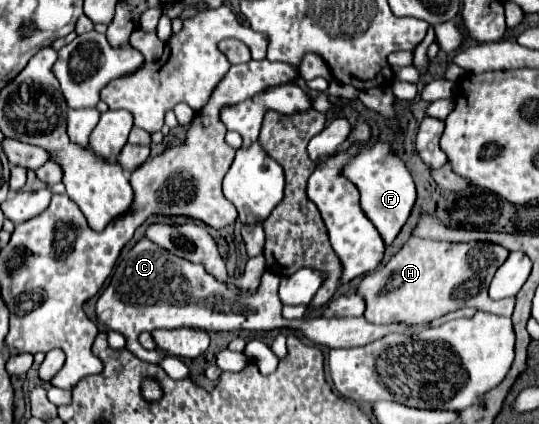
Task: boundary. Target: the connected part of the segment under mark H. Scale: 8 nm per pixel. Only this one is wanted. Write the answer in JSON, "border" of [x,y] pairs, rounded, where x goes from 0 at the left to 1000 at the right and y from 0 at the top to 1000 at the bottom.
{"border":[[[761,559],[716,625],[668,658],[660,691],[675,700],[675,748],[694,767],[746,762],[768,771],[857,724],[946,748],[954,705],[917,710],[905,700],[905,672],[939,606],[942,592],[913,573],[824,573]]]}

